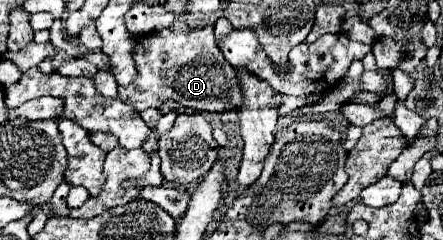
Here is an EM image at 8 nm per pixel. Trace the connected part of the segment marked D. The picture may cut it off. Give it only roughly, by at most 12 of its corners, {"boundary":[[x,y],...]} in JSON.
{"boundary":[[212,25],[136,37],[138,113],[226,111],[242,97]]}

